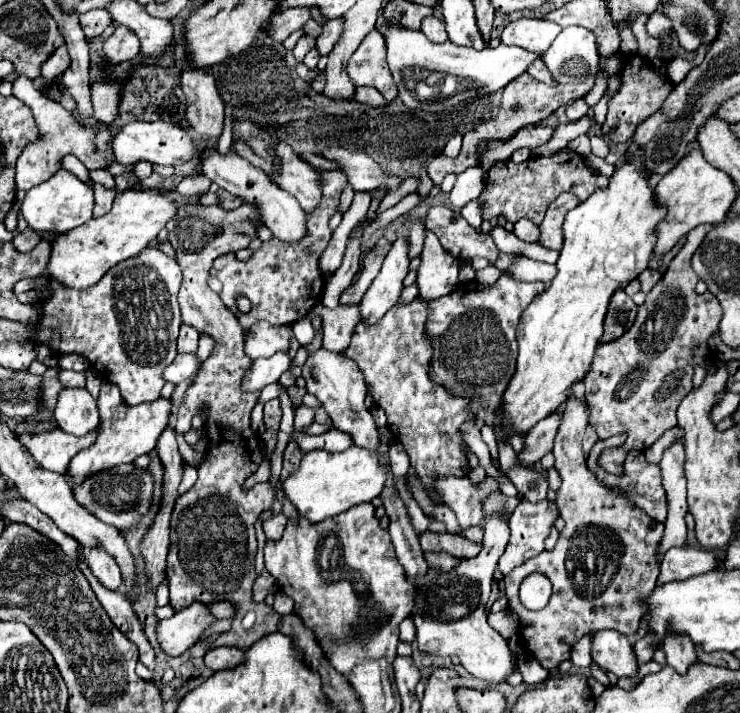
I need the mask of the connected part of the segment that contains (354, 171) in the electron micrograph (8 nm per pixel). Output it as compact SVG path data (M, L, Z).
M326 148L322 154L330 160L336 160L342 166L342 170L346 172L348 182L352 184L354 190L394 192L400 188L402 178L386 172L378 162L374 162L368 154L364 154L360 150L350 152L344 148Z

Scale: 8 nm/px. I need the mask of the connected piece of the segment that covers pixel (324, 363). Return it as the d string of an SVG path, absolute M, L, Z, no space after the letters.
M318 348L316 352L312 352L306 358L306 362L302 366L302 378L306 382L308 394L314 394L322 402L324 410L332 418L334 428L338 428L342 432L348 432L354 438L356 446L372 450L380 444L374 418L364 404L364 400L366 400L366 380L360 372L358 364L354 364L354 360L346 358L344 354L326 352L326 348Z

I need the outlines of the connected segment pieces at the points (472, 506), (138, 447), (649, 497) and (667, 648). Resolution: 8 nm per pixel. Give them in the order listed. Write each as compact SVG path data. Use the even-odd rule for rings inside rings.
M486 476L482 484L470 484L466 478L440 478L436 480L438 492L444 498L444 504L448 504L462 528L478 526L482 516L482 500L486 500L488 494L494 494L500 490L500 482L494 476Z
M108 380L102 382L100 388L100 396L98 396L98 410L100 410L100 418L104 420L104 432L100 430L98 440L78 452L70 466L68 466L68 474L72 476L72 482L82 482L86 476L106 470L106 468L114 468L118 464L126 464L126 462L134 462L140 454L154 450L160 434L164 432L168 418L172 414L172 398L156 398L152 402L142 402L136 406L130 406L124 402L124 398L120 396L120 388Z
M619 434L610 437L606 440L598 440L588 454L586 464L590 472L592 472L604 486L608 488L618 488L622 494L626 494L626 498L640 510L644 510L648 516L652 516L654 520L658 522L664 522L666 520L666 494L664 494L664 488L662 488L662 478L660 478L660 468L658 464L650 464L644 456L642 450L630 450L628 452L628 458L626 458L626 470L624 474L618 478L612 478L610 474L602 472L602 469L598 466L598 457L601 452L606 448L618 447L625 442L626 434Z
M666 636L666 644L662 644L662 650L666 652L668 664L680 674L684 674L686 668L698 660L694 654L694 644L690 644L686 636Z

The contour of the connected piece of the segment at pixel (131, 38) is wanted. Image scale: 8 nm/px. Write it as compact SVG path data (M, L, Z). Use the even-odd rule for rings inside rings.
M118 26L114 34L104 42L104 54L112 62L130 62L138 56L138 52L140 44L134 32L130 32L130 28Z

